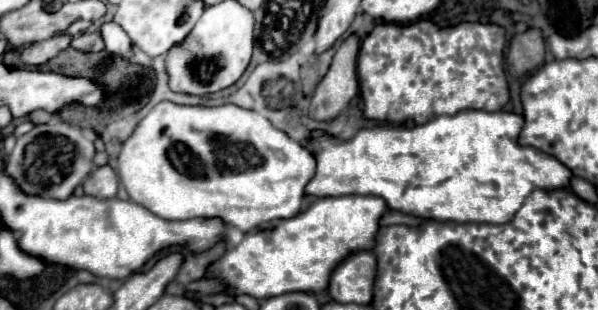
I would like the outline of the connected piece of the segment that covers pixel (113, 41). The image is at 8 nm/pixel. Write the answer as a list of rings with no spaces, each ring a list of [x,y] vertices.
[[[107,22],[107,24],[101,26],[101,36],[105,40],[105,50],[107,52],[127,58],[127,54],[131,50],[131,40],[121,26],[117,26],[115,22]]]

